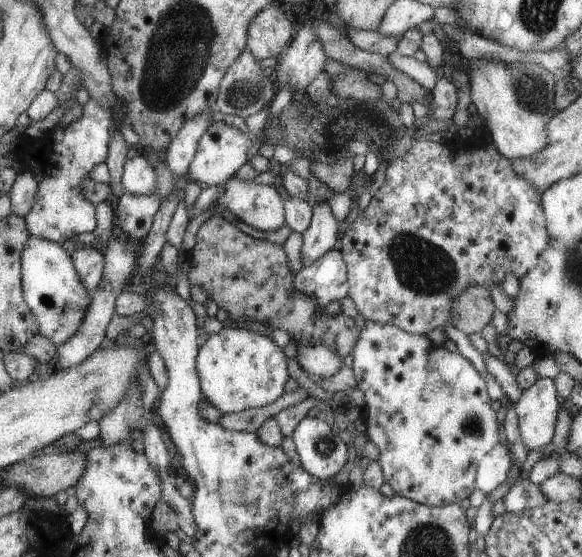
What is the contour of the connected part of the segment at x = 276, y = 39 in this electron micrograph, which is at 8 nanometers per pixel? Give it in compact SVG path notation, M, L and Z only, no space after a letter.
M276 4L265 6L249 25L249 47L257 59L280 56L292 40L292 22Z

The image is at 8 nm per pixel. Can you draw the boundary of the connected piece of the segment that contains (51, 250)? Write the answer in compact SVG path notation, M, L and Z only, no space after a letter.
M30 236L21 254L21 278L26 304L38 321L39 334L49 338L56 346L68 341L77 332L92 304L84 280L72 259L56 241L37 236Z

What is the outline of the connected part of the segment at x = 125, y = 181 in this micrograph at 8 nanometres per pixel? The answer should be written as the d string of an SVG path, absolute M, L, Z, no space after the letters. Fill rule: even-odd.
M141 152L133 158L126 159L121 183L126 193L147 195L156 190L156 177L155 164L149 162L146 153Z

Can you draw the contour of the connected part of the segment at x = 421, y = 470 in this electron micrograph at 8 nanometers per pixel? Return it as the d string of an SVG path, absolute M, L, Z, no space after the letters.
M366 320L353 352L354 378L365 396L363 408L368 438L380 449L380 464L397 495L417 503L441 507L460 503L474 492L476 468L484 454L498 444L498 418L490 406L484 378L460 353L434 346L425 334L412 334L396 325Z

